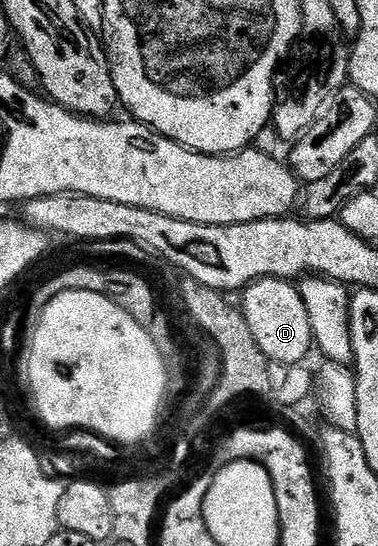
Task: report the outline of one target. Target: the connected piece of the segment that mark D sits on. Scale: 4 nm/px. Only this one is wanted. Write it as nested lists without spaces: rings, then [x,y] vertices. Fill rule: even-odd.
[[[258,279],[243,292],[245,300],[239,303],[247,325],[251,325],[251,337],[259,345],[270,364],[282,363],[288,369],[304,364],[309,350],[314,350],[311,333],[311,317],[307,317],[307,305],[303,305],[300,290],[287,279]]]

